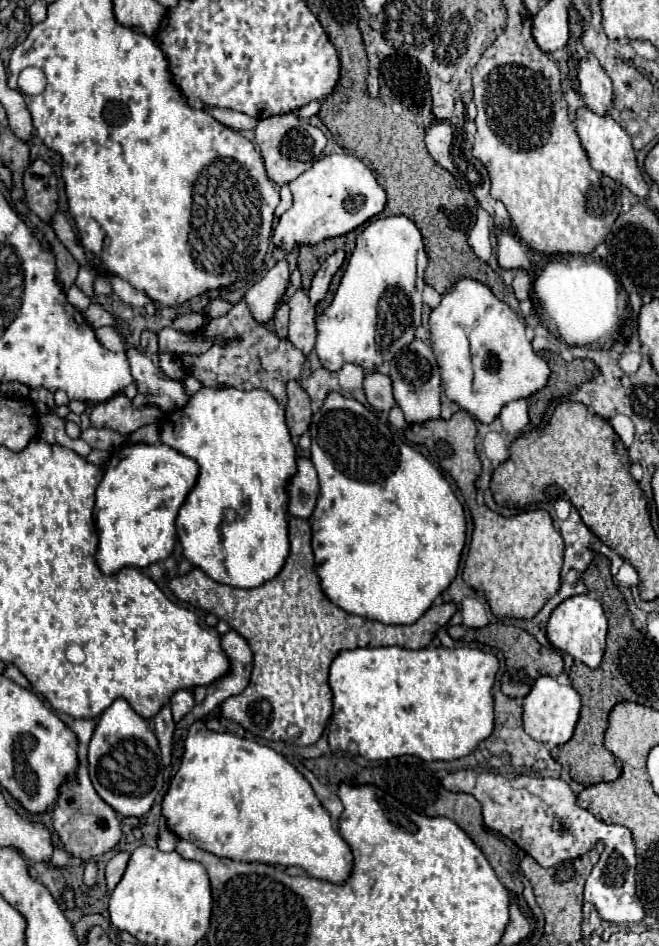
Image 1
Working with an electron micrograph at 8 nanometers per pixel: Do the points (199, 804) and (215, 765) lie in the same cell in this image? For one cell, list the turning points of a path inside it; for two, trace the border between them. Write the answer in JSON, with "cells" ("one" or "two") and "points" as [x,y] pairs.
{"cells":"one","points":[[208,785]]}

